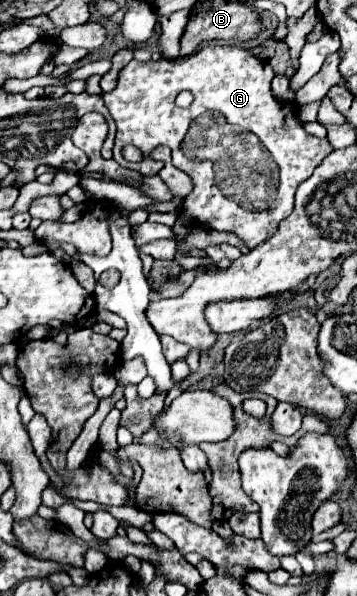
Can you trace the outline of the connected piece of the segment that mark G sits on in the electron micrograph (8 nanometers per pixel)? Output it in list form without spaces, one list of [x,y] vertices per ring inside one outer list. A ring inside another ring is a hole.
[[[205,44],[195,54],[187,58],[159,58],[159,60],[131,60],[127,66],[119,70],[117,88],[113,92],[103,94],[103,102],[117,124],[113,158],[127,168],[141,172],[143,176],[155,176],[161,168],[161,160],[153,160],[149,154],[157,146],[171,148],[171,162],[187,172],[195,188],[189,194],[189,212],[187,216],[193,222],[199,222],[205,230],[219,232],[235,232],[249,248],[269,240],[279,222],[287,218],[293,210],[293,196],[299,182],[307,180],[315,166],[323,162],[323,158],[333,150],[325,138],[309,136],[297,118],[297,106],[277,102],[271,94],[273,70],[269,64],[249,54],[245,48],[229,46],[229,44]],[[181,90],[189,90],[193,94],[193,102],[187,108],[175,104],[175,98]],[[205,112],[221,114],[229,124],[239,126],[245,132],[257,136],[261,146],[273,158],[273,190],[263,190],[265,204],[263,208],[247,208],[247,204],[237,202],[233,196],[225,196],[217,184],[213,162],[191,158],[183,150],[185,134],[195,118]],[[131,144],[141,150],[141,162],[129,162],[123,158],[121,150]]]

